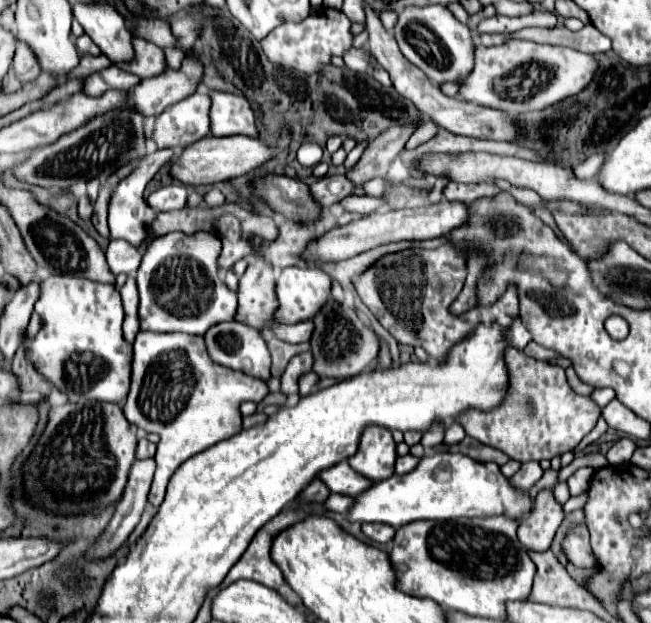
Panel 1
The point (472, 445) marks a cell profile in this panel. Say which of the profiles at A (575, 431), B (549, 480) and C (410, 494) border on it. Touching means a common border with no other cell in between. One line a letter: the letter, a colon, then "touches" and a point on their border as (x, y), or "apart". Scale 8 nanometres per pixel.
A: touches (489, 445)
B: apart
C: touches (467, 456)

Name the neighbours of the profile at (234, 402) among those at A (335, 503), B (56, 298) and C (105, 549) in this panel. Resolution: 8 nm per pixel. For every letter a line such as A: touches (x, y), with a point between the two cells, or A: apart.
A: apart
B: touches (131, 374)
C: touches (152, 479)

